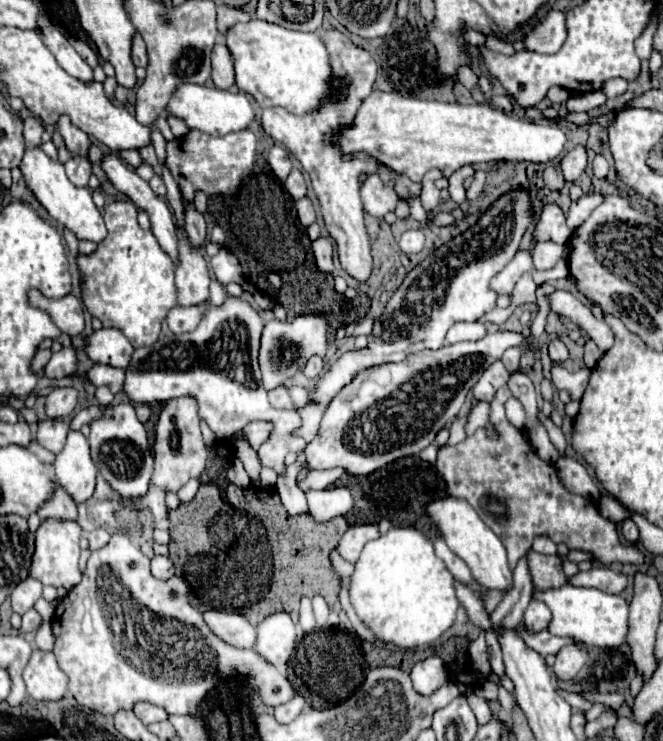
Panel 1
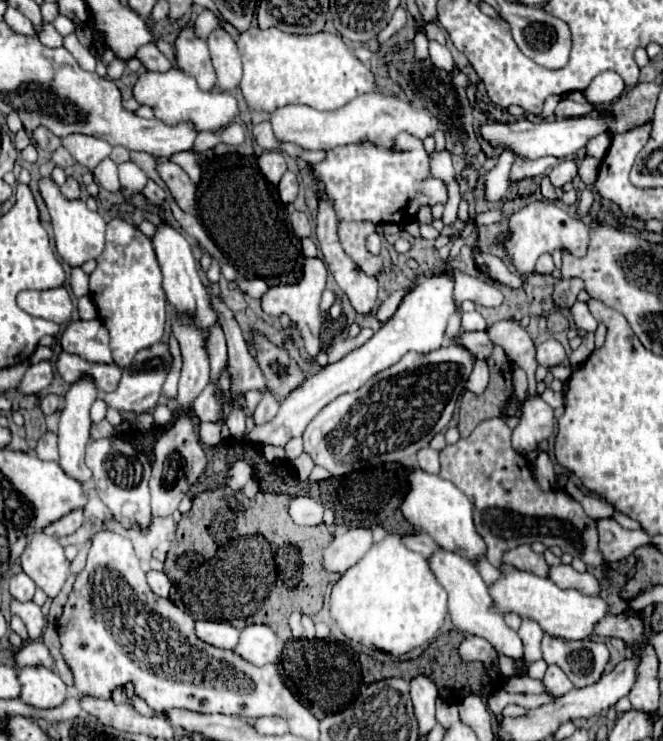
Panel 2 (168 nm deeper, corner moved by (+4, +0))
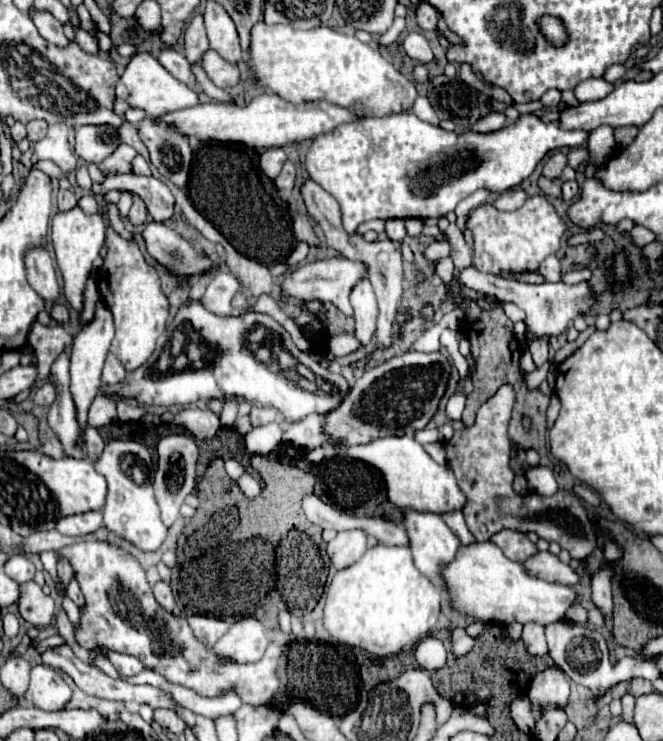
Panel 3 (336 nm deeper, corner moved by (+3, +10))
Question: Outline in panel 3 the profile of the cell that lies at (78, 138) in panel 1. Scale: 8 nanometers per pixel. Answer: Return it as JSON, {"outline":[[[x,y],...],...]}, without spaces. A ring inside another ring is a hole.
{"outline":[[[79,126],[75,134],[75,152],[85,162],[101,164],[119,146],[117,132],[111,126]]]}

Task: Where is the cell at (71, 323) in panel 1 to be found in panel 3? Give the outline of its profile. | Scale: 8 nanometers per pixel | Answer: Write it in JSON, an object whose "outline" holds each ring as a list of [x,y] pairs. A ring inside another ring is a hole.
{"outline":[[[37,248],[37,250],[27,252],[25,266],[27,266],[27,280],[29,280],[31,288],[45,302],[55,304],[59,300],[61,288],[59,288],[55,264],[53,264],[51,256],[47,254],[47,250],[45,248]]]}

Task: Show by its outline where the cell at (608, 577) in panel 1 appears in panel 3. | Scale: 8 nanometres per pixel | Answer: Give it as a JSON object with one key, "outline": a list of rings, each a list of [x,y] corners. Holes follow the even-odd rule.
{"outline":[[[539,552],[537,556],[529,558],[523,562],[523,566],[537,578],[543,578],[547,582],[557,582],[557,584],[577,584],[581,576],[569,566],[563,564],[555,554],[551,552]]]}

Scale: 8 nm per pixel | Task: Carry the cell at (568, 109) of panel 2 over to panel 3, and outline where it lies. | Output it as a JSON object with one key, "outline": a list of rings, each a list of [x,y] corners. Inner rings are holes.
{"outline":[[[547,90],[541,98],[545,108],[557,108],[561,104],[561,92],[559,90]]]}

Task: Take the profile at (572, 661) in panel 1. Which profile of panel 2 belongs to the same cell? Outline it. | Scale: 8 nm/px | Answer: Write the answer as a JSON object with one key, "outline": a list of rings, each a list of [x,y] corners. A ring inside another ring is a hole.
{"outline":[[[548,666],[546,676],[542,678],[542,684],[546,688],[546,694],[550,694],[554,698],[564,696],[566,692],[570,692],[574,688],[572,682],[568,680],[568,676],[564,676],[564,672],[560,672],[558,666]]]}

